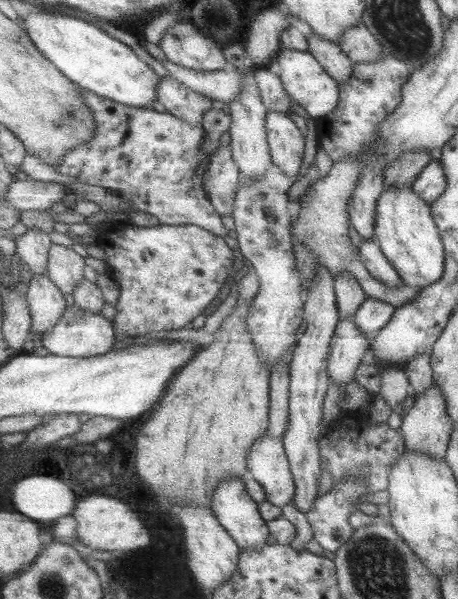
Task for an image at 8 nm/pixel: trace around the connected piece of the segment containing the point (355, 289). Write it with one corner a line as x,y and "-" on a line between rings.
345,272
337,278
336,289
342,319
355,317
368,298
363,284
351,272

